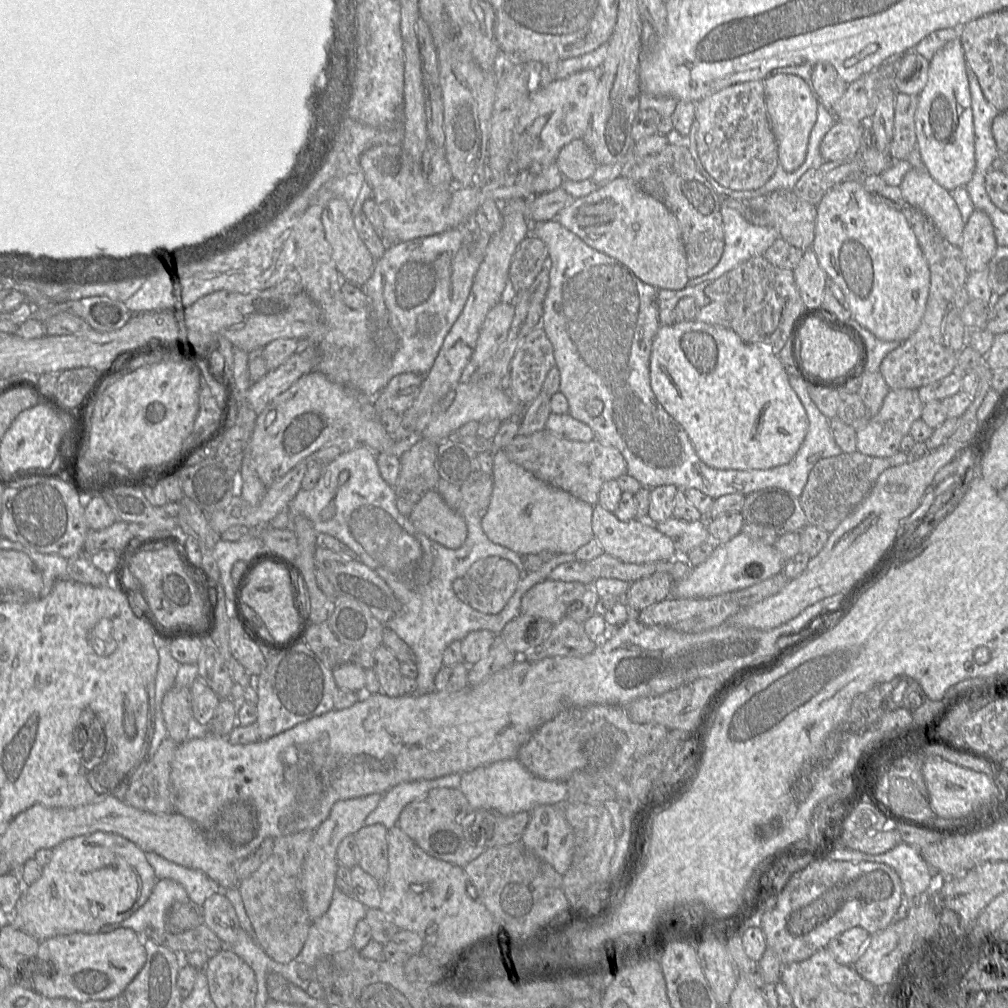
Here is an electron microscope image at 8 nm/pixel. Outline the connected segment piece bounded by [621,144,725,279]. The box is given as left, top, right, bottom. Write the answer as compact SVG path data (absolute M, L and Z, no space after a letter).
M669 144L658 153L623 162L621 177L628 178L641 190L663 203L677 218L687 260L687 276L693 279L711 271L724 251L724 230L719 195L699 172L686 146Z

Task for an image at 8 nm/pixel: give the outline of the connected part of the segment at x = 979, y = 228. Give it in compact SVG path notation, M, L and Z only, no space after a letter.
M975 209L965 224L960 247L968 271L972 273L986 269L997 247L990 217L984 211Z

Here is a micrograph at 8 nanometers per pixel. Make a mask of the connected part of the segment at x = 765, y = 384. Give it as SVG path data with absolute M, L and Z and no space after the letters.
M696 320L660 326L652 342L649 374L651 389L664 410L685 430L699 459L707 466L719 470L765 470L789 463L808 431L808 418L797 394L789 384L789 376L778 355L760 344L744 342L731 328L709 325Z

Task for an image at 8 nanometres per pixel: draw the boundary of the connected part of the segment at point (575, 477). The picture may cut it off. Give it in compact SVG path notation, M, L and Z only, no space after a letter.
M546 428L531 435L516 435L503 450L507 457L525 470L531 472L543 482L562 489L574 497L592 506L598 504L598 496L602 485L610 480L627 474L627 464L617 448L605 447L595 439L589 442L579 442L558 437Z

